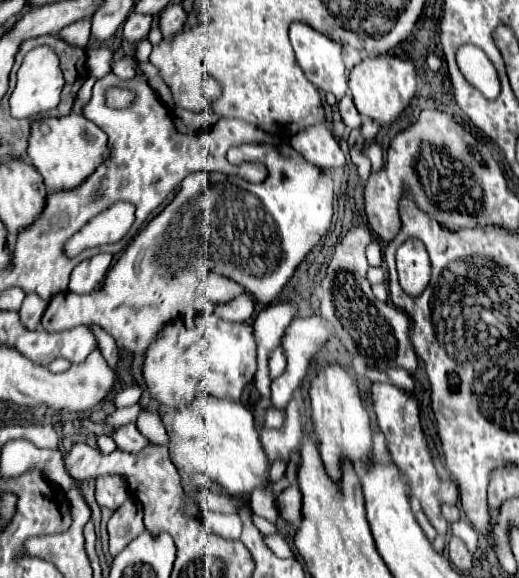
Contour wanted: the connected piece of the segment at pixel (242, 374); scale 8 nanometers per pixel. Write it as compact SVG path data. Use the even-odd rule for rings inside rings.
M215 314L209 316L197 316L195 318L179 318L165 326L153 342L145 350L145 358L141 364L141 374L145 380L145 386L149 390L149 396L157 400L159 404L167 408L179 408L187 402L197 392L207 392L217 398L227 398L227 400L239 400L245 392L245 388L255 380L257 372L257 344L253 336L253 324L249 322L227 322L223 318L217 318Z

